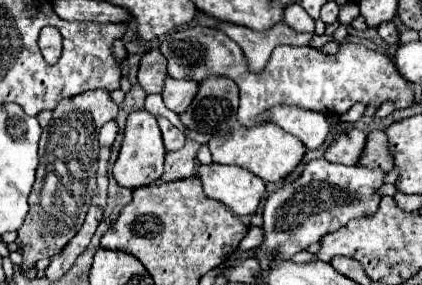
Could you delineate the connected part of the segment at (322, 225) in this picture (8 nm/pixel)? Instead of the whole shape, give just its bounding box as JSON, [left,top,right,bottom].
[256,158,382,262]

